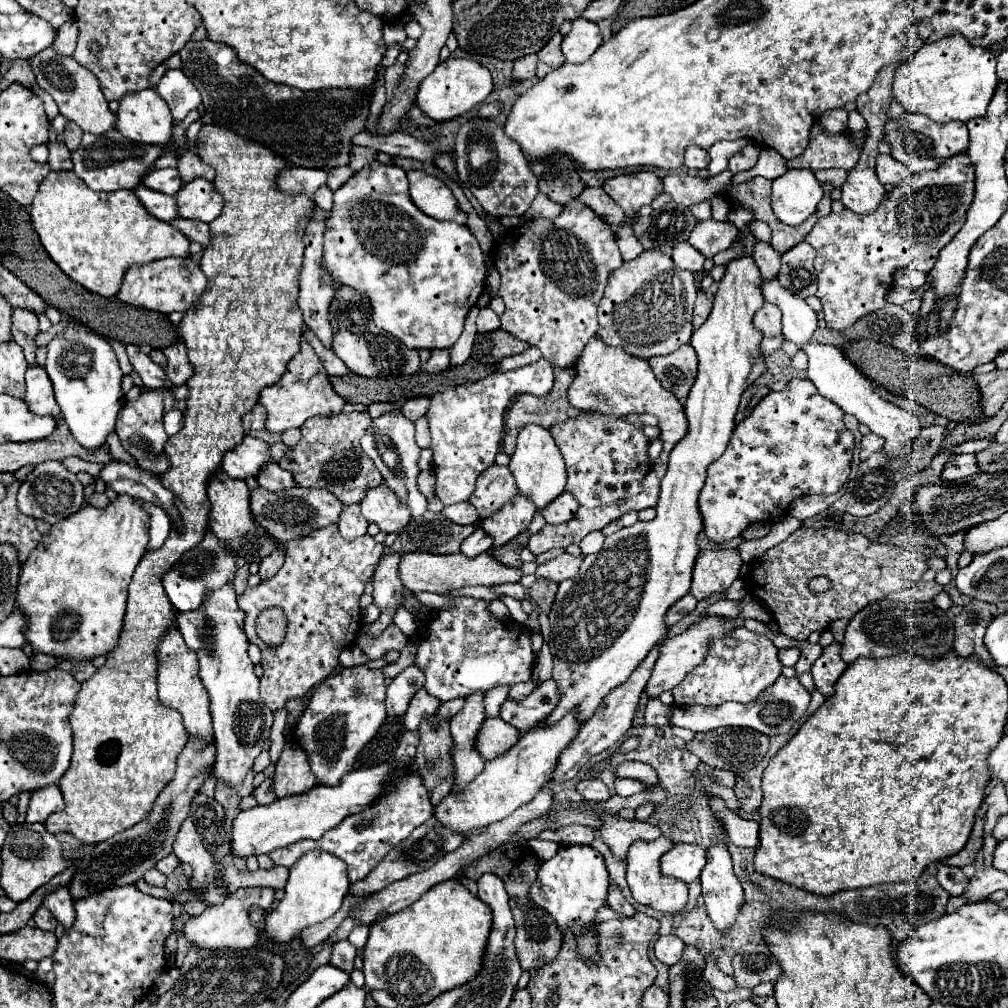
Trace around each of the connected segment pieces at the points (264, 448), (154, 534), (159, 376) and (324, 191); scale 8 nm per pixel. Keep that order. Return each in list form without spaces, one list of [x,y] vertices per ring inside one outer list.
[[[245,436],[243,442],[237,444],[237,448],[223,454],[221,468],[231,478],[243,480],[247,476],[257,476],[257,472],[271,460],[273,458],[269,456],[269,444],[267,442],[253,438],[253,436]]]
[[[143,502],[149,516],[151,516],[151,540],[147,544],[147,550],[157,550],[163,546],[165,538],[169,536],[169,530],[171,530],[171,520],[165,516],[163,510],[159,510],[155,504],[149,504],[149,502]]]
[[[127,344],[127,356],[135,372],[141,376],[145,388],[149,390],[171,390],[173,384],[165,376],[165,370],[157,366],[153,360],[149,360],[147,354],[141,354],[135,344]]]
[[[323,184],[323,186],[315,192],[315,202],[317,202],[317,206],[319,206],[321,210],[331,210],[331,208],[333,208],[333,190],[331,190],[327,184]]]

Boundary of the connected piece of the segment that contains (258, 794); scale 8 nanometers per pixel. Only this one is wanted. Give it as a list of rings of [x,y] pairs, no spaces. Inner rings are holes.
[[[271,762],[269,766],[265,768],[265,772],[263,772],[265,780],[263,780],[261,786],[253,792],[259,804],[271,804],[271,802],[277,800],[277,796],[275,796],[275,792],[273,792],[273,774],[275,774],[275,767],[276,765]]]

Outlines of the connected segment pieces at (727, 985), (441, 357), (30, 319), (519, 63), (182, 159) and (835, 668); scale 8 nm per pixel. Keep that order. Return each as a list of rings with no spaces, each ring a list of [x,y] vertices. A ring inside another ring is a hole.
[[[707,958],[705,980],[707,980],[713,988],[717,988],[717,990],[733,990],[733,988],[737,988],[735,978],[733,978],[733,976],[723,974],[723,972],[715,966],[715,960],[713,960],[713,958]]]
[[[433,350],[429,362],[423,366],[425,372],[441,372],[449,366],[449,350]]]
[[[13,308],[13,324],[11,324],[11,332],[13,332],[13,340],[23,348],[25,358],[29,362],[29,366],[35,366],[35,334],[39,332],[37,328],[37,316],[27,310],[27,308]]]
[[[525,56],[521,60],[515,60],[513,68],[513,78],[515,80],[531,80],[535,76],[535,66],[537,66],[537,56]]]
[[[187,150],[187,152],[183,152],[179,156],[177,170],[179,170],[179,176],[181,176],[181,180],[185,184],[191,182],[191,180],[195,180],[195,178],[199,178],[199,176],[203,176],[203,178],[207,178],[211,182],[215,180],[215,170],[209,164],[201,162],[201,158],[193,150]]]
[[[837,642],[829,644],[823,648],[821,656],[815,660],[815,664],[811,666],[811,674],[813,674],[813,682],[815,682],[815,688],[823,694],[823,696],[831,696],[835,690],[833,690],[833,684],[837,682],[837,678],[845,672],[847,664],[841,660],[841,654],[839,654],[841,646]]]

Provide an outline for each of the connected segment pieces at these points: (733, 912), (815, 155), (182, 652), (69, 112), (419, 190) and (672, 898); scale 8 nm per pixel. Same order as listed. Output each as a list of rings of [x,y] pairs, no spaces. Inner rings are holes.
[[[713,840],[707,848],[707,864],[701,870],[703,900],[715,928],[729,928],[743,904],[743,888],[733,874],[731,854],[725,842]]]
[[[815,122],[811,128],[811,140],[805,154],[787,160],[787,168],[807,168],[807,170],[823,170],[823,168],[843,168],[851,170],[863,150],[863,142],[855,142],[847,132],[829,134],[821,122]]]
[[[169,628],[169,632],[159,642],[157,662],[159,662],[157,688],[159,688],[161,704],[177,710],[183,716],[183,724],[185,724],[185,730],[189,734],[197,734],[197,736],[209,740],[213,736],[211,712],[209,712],[209,694],[207,694],[207,690],[199,678],[197,656],[193,654],[191,648],[187,648],[187,644],[185,644],[181,632],[177,632],[177,628]]]
[[[49,46],[43,52],[39,52],[37,56],[33,56],[29,60],[29,64],[37,78],[37,84],[53,96],[53,100],[59,106],[59,112],[67,120],[75,122],[83,132],[103,134],[105,130],[115,128],[115,114],[107,108],[107,100],[99,88],[97,78],[85,66],[81,66],[79,62],[75,62],[69,56],[57,54],[53,46]]]
[[[409,170],[409,196],[413,204],[427,216],[437,220],[453,220],[467,224],[467,214],[459,208],[453,192],[443,180],[427,174],[425,170]]]
[[[659,836],[657,840],[651,840],[651,842],[645,842],[645,840],[635,840],[631,846],[629,846],[629,852],[627,852],[627,884],[631,888],[631,894],[633,898],[639,902],[639,904],[647,904],[659,912],[665,912],[665,914],[677,914],[683,910],[685,902],[687,902],[687,884],[681,882],[681,880],[675,880],[671,876],[665,876],[659,868],[659,860],[661,856],[673,846],[673,842],[665,836]]]

